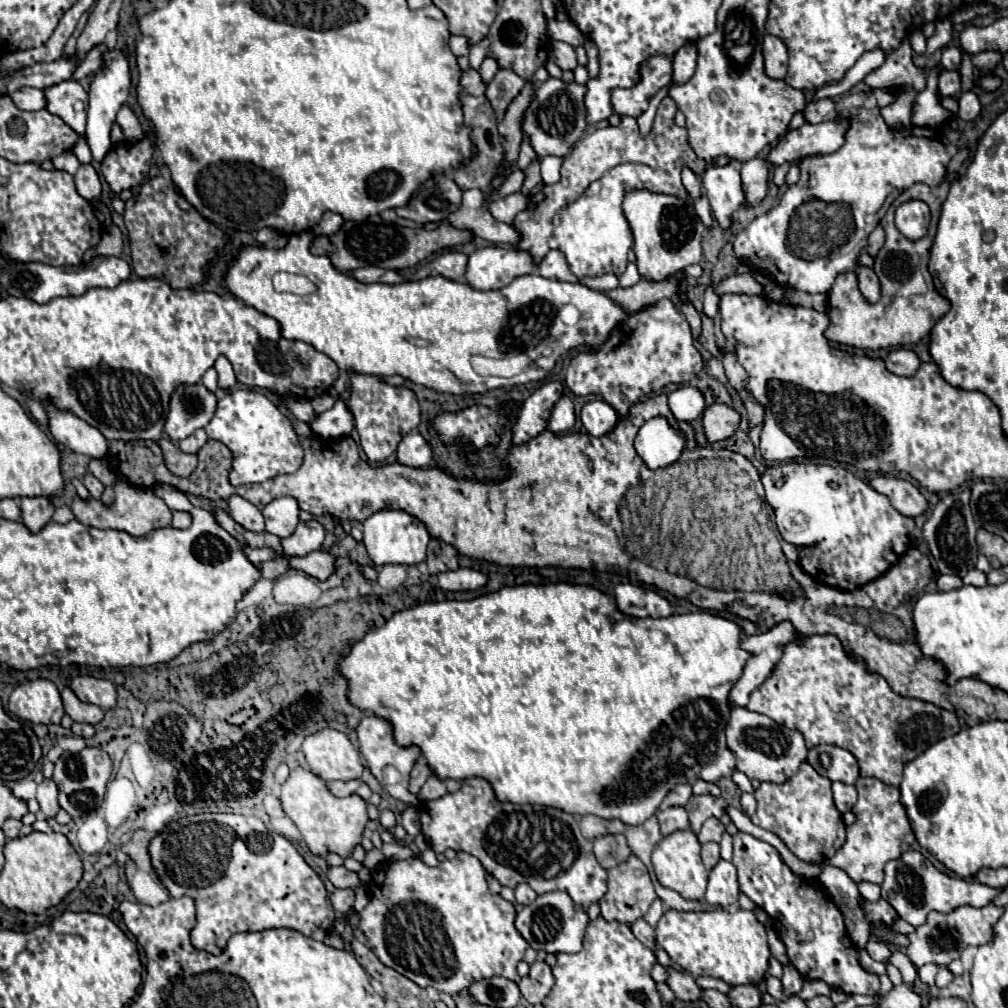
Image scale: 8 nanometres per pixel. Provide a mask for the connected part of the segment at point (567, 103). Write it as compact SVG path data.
M549 78L547 82L537 86L537 94L533 102L525 110L525 118L521 120L521 130L529 138L537 156L565 156L571 152L573 144L585 134L585 106L583 106L585 86L579 84L563 84L557 78Z

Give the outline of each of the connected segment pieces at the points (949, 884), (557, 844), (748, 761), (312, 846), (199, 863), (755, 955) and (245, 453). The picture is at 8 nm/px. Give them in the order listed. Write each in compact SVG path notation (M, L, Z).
M907 850L905 854L901 854L901 858L891 860L885 866L885 880L883 880L883 898L897 910L897 914L907 920L913 926L919 926L925 922L927 914L931 910L937 912L951 912L957 906L969 904L975 908L987 906L995 896L997 896L997 888L979 884L979 882L965 882L959 878L951 878L943 872L939 872L921 852L915 850Z
M469 778L463 780L461 790L453 794L445 794L443 798L429 800L419 806L421 816L421 830L429 838L431 848L437 854L443 854L447 848L463 850L481 860L485 870L495 876L501 886L515 888L517 884L527 882L537 894L547 892L565 892L571 896L577 910L587 912L591 904L599 902L607 890L607 872L601 868L593 854L593 842L583 838L577 820L561 810L547 808L547 806L519 806L519 804L503 804L495 798L493 788L483 778Z
M739 706L731 708L727 722L727 746L737 756L737 770L745 772L751 780L755 778L761 782L787 782L793 774L797 774L799 764L807 758L805 740L797 730L779 726L771 718Z
M295 768L295 770L291 770L289 778L285 780L279 800L281 800L283 812L299 828L305 844L309 846L309 850L313 854L325 858L329 852L335 852L341 858L347 858L347 856L351 856L353 848L357 844L361 844L363 828L369 820L367 804L363 798L359 798L355 794L347 796L347 798L335 798L335 796L331 796L331 792L327 790L325 782L319 776L315 776L309 770Z
M185 816L177 822L171 822L165 832L155 836L149 846L149 852L153 868L159 874L161 882L167 886L169 894L173 898L191 896L195 900L197 924L191 932L191 942L195 948L201 948L211 954L221 954L233 934L267 928L293 928L313 940L323 940L331 932L335 912L329 904L325 884L287 838L269 832L265 824L255 816Z
M737 908L737 910L711 910L711 912L679 912L679 910L667 910L667 912L661 916L661 920L659 920L655 932L657 932L657 944L671 956L671 960L673 960L675 964L679 964L683 970L691 972L693 976L713 976L713 978L721 978L721 980L725 980L725 982L731 984L731 986L749 984L749 982L753 982L753 986L757 986L757 984L761 984L761 982L765 980L765 976L767 976L769 958L771 958L769 944L767 944L767 932L765 932L763 924L757 922L757 916L755 916L751 910L741 910L741 908Z
M229 390L217 404L213 420L205 426L209 438L223 442L233 456L233 468L229 470L229 482L233 486L265 482L279 474L291 474L299 470L303 460L303 448L287 416L255 390Z

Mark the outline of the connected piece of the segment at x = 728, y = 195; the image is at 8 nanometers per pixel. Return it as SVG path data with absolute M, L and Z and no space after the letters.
M731 160L725 166L709 166L701 176L705 196L711 204L713 218L721 224L721 228L731 226L733 212L745 200L741 192L739 172L741 172L741 162Z

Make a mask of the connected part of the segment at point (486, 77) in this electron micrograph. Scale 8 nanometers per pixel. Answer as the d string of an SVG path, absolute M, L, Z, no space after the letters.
M485 58L485 62L483 62L481 68L479 68L481 80L483 80L485 84L489 84L489 82L493 80L493 76L495 76L495 70L497 70L497 62L495 62L493 58Z

